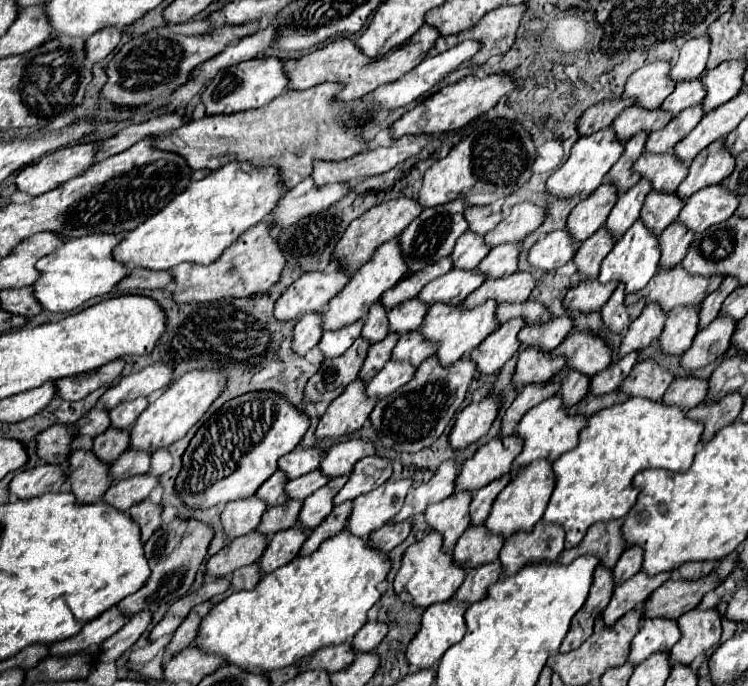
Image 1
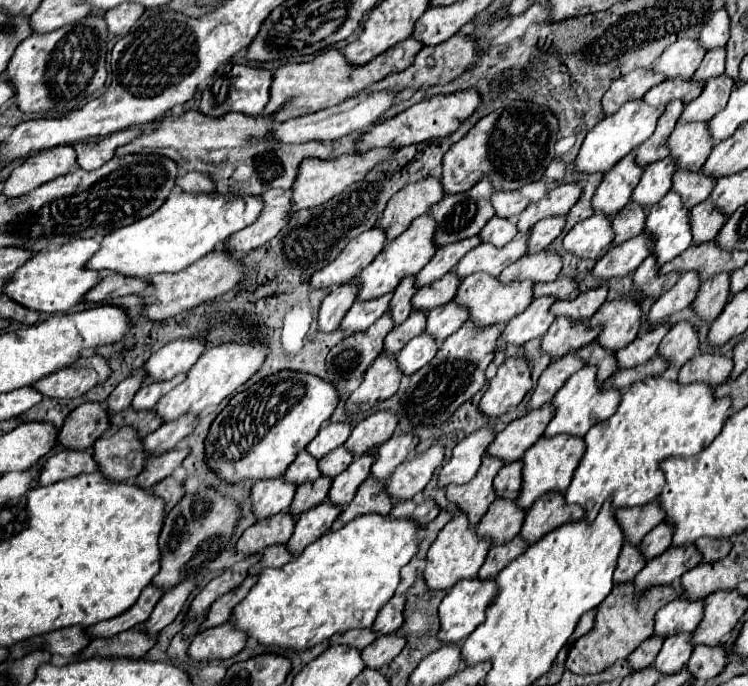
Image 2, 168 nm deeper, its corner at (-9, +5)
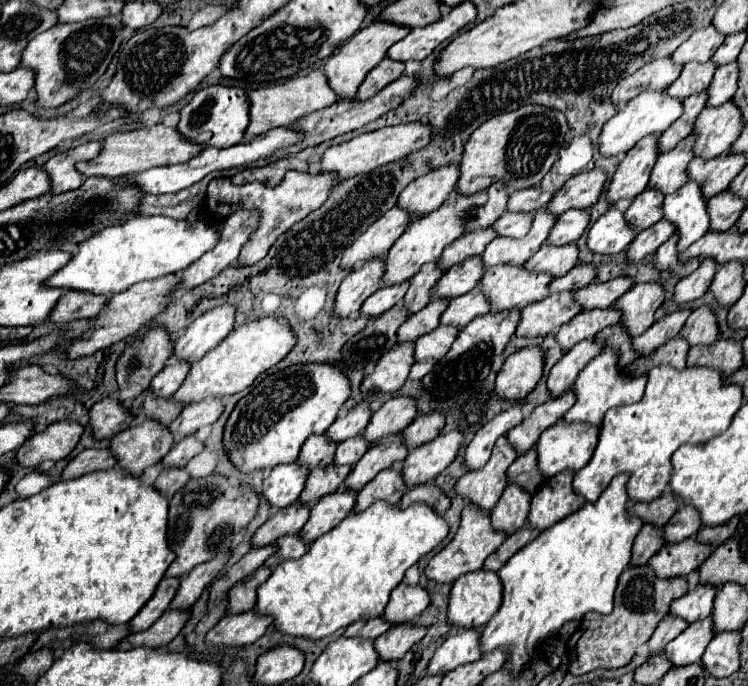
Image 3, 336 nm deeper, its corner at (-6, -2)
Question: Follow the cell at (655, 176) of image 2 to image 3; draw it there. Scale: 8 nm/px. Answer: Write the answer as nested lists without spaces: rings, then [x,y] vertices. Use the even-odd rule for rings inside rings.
[[[690,134],[684,140],[680,140],[680,144],[672,148],[672,152],[668,150],[658,156],[658,162],[650,178],[652,188],[658,188],[662,194],[672,194],[688,182],[686,168],[694,158],[694,142],[696,134]]]

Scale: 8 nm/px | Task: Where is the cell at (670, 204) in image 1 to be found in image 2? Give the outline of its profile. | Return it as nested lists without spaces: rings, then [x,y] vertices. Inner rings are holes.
[[[677,169],[673,175],[673,187],[671,191],[679,193],[681,203],[687,209],[693,209],[695,205],[699,205],[701,201],[705,201],[711,193],[715,185],[715,179],[705,177],[703,173],[691,173],[687,169]]]

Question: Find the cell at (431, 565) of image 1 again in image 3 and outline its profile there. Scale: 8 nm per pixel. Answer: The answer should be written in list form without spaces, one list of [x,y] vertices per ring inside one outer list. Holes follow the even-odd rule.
[[[468,504],[464,510],[462,510],[462,522],[460,522],[460,528],[456,532],[456,536],[452,538],[452,542],[442,550],[438,552],[426,566],[424,574],[434,580],[434,582],[454,582],[458,580],[462,574],[468,574],[468,572],[474,572],[474,570],[480,570],[484,560],[496,552],[496,548],[504,542],[506,534],[502,530],[494,530],[492,524],[490,524],[490,512],[478,508],[476,504]]]

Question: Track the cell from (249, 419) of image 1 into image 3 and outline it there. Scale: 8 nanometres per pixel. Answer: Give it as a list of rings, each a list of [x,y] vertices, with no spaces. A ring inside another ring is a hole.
[[[334,362],[294,364],[272,372],[232,410],[224,430],[224,448],[234,466],[244,474],[288,464],[298,458],[310,434],[324,434],[328,430],[348,398],[350,380]]]

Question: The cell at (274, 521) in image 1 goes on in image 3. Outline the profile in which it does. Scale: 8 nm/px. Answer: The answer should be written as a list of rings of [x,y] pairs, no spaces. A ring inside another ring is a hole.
[[[328,464],[326,468],[316,466],[308,476],[308,482],[300,496],[300,502],[316,504],[324,494],[336,492],[344,484],[350,470],[352,470],[352,466],[338,466],[338,464]]]

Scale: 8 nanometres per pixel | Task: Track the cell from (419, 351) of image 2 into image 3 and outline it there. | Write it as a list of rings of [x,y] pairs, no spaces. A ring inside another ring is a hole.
[[[438,326],[430,334],[420,336],[416,340],[416,360],[420,362],[424,358],[442,358],[450,350],[458,332],[458,326]]]

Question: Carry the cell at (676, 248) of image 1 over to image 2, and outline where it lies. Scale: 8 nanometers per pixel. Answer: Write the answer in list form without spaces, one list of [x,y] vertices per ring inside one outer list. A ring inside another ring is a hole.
[[[703,201],[691,209],[691,235],[693,245],[701,245],[705,241],[713,241],[715,233],[719,233],[721,225],[725,221],[725,215],[719,213],[709,201]]]

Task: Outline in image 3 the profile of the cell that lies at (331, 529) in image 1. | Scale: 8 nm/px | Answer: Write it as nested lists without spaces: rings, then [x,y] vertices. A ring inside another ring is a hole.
[[[388,468],[388,470],[380,472],[374,480],[370,480],[370,484],[366,484],[358,492],[358,500],[356,500],[354,512],[366,510],[372,502],[376,502],[380,498],[386,498],[390,504],[398,504],[398,500],[404,496],[406,490],[408,490],[408,486],[402,480],[400,470],[396,472],[396,468]]]

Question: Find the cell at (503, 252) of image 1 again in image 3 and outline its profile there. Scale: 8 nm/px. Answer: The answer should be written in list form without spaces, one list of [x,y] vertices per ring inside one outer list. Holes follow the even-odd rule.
[[[568,210],[560,214],[556,228],[548,236],[548,244],[568,244],[576,242],[584,230],[590,224],[590,212],[588,210]]]

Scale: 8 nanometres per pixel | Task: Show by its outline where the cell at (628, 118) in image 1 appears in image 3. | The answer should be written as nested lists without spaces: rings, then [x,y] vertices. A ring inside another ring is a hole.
[[[708,60],[704,64],[688,62],[688,64],[684,64],[684,70],[678,76],[678,80],[672,86],[668,86],[666,90],[668,90],[670,96],[676,96],[676,98],[684,100],[684,98],[692,96],[694,92],[706,90],[712,82],[714,70],[716,70],[716,64],[712,60]]]

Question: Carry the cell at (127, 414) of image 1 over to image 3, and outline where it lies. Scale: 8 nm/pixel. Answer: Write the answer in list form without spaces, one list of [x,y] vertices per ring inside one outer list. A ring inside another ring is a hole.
[[[172,358],[162,372],[158,372],[158,376],[152,380],[152,394],[154,396],[172,396],[180,384],[184,382],[186,374],[190,370],[190,364],[186,360],[176,360]]]

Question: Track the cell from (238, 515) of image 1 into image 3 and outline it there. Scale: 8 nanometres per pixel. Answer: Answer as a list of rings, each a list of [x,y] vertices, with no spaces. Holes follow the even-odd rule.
[[[294,460],[292,464],[278,464],[264,478],[262,494],[276,512],[286,508],[288,504],[294,504],[300,498],[306,480],[308,480],[308,468],[302,466],[298,460]]]

